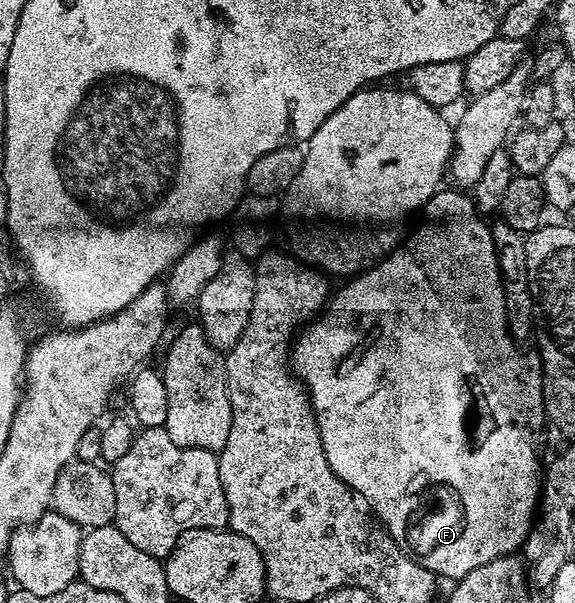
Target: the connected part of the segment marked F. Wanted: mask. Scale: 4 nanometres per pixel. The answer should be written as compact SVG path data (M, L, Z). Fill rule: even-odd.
M438 190L438 192L430 198L429 203L425 205L423 209L425 221L414 230L413 237L411 237L409 241L406 239L400 247L388 253L376 266L354 275L357 277L355 277L350 284L343 285L338 292L336 289L336 291L332 293L331 299L328 301L324 311L312 322L304 325L304 327L300 329L299 335L291 344L291 372L303 385L308 395L309 403L313 405L313 414L317 417L317 429L319 430L323 454L334 475L342 480L350 490L356 493L356 495L368 505L372 515L380 521L385 531L389 533L389 537L391 537L411 559L422 564L427 570L431 570L433 575L438 578L444 578L444 576L446 576L449 582L456 582L463 579L471 570L479 570L479 566L483 566L495 558L514 555L514 553L518 551L517 547L528 538L529 527L533 524L533 515L538 515L539 512L539 501L543 491L543 460L541 464L540 458L537 457L537 431L543 426L546 427L547 424L545 403L543 401L543 388L537 385L537 372L531 371L530 367L527 366L526 357L517 353L518 345L515 343L513 337L509 335L509 327L505 324L505 292L501 289L501 272L497 269L497 247L493 245L493 233L490 225L488 223L485 225L484 222L481 221L482 213L479 211L474 201L470 199L464 191L453 191L457 192Z

